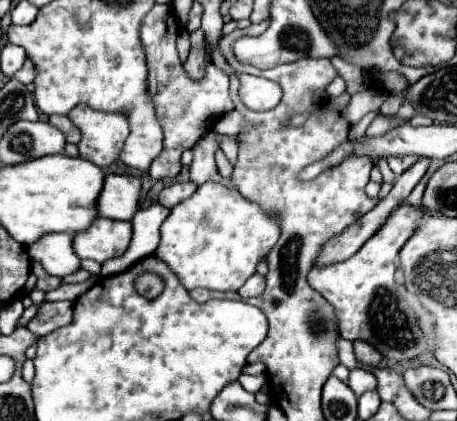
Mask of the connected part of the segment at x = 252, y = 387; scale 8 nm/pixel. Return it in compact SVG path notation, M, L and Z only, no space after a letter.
M240 375L238 381L248 393L256 393L266 385L266 375Z

